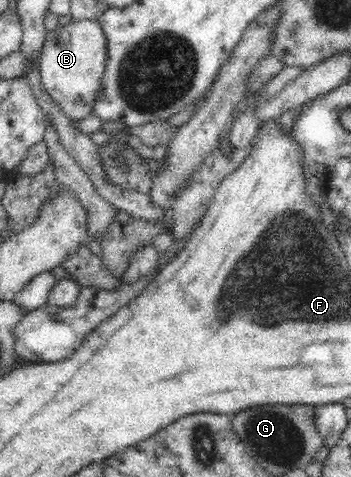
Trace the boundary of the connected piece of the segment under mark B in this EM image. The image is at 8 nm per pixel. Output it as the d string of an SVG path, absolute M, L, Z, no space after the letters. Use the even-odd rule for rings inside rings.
M98 20L72 21L48 33L39 60L43 89L60 111L72 122L92 114L106 63L106 37Z

